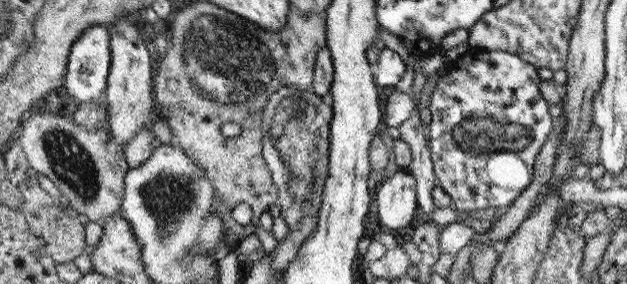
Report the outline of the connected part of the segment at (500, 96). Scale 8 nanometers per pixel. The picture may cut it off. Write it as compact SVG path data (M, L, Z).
M481 50L480 53L467 53L461 55L457 60L450 63L447 73L439 78L437 86L431 95L431 104L429 110L431 111L431 122L429 122L429 142L430 157L434 166L434 174L437 178L437 185L443 187L443 191L451 197L452 205L455 208L463 211L480 211L491 208L505 208L509 207L515 202L527 187L534 181L533 162L536 162L535 156L538 156L542 146L546 143L549 137L549 132L553 128L553 118L549 116L549 106L547 106L546 99L542 96L541 78L539 77L537 67L535 64L529 64L523 61L521 57L517 57L514 53L507 53L504 51L490 51Z

